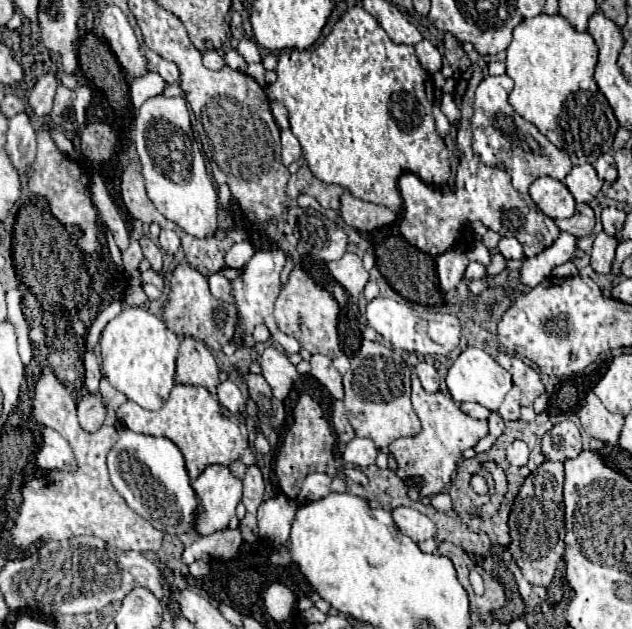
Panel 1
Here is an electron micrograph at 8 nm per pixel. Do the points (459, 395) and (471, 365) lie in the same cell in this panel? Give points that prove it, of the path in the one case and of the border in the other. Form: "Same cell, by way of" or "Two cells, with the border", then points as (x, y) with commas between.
Same cell, by way of (473, 379)

